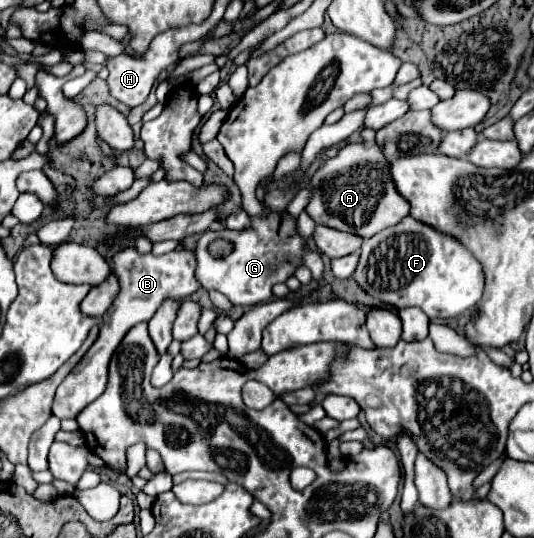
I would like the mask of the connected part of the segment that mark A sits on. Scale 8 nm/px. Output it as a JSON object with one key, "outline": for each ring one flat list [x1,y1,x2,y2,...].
{"outline":[[347,143,345,147,339,149,337,157,327,159,311,177,309,177,309,187,313,189,313,195,309,199,307,205,307,213,309,217,317,223,317,225,325,225,325,227,333,227,333,229,341,229,347,233,355,233,361,237,373,237,375,233,399,223,403,217,409,215,409,203,407,199,401,197,401,193,397,191,397,187,393,187,393,179,391,179,391,171,389,171,391,163,389,159,385,159,381,147,377,147,377,143]]}

